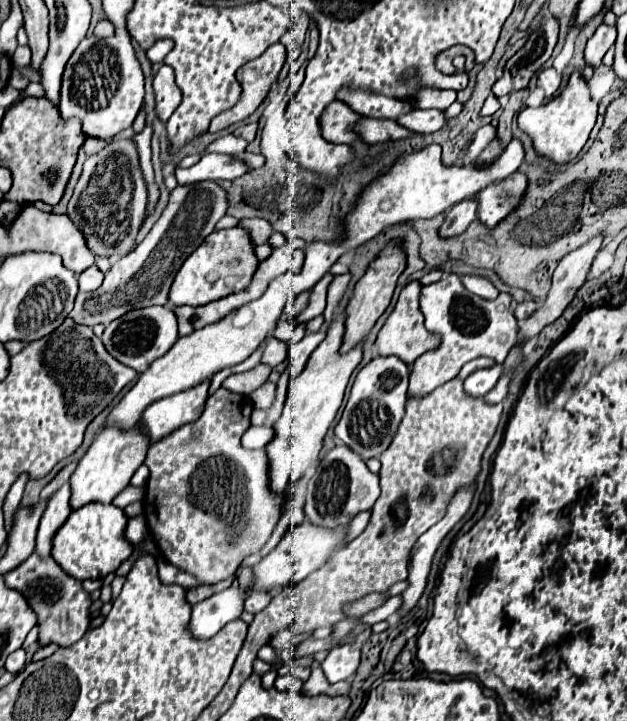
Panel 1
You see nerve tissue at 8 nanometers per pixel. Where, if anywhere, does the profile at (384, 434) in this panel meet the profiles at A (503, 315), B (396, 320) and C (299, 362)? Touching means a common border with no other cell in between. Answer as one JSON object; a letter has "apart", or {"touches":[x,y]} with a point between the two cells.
{"A":{"touches":[409,382]},"B":{"touches":[397,357]},"C":"apart"}

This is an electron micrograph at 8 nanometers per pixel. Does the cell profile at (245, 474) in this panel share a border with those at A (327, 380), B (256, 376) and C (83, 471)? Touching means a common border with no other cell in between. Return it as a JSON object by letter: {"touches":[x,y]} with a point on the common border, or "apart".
{"A":{"touches":[267,477]},"B":{"touches":[234,392]},"C":{"touches":[146,453]}}

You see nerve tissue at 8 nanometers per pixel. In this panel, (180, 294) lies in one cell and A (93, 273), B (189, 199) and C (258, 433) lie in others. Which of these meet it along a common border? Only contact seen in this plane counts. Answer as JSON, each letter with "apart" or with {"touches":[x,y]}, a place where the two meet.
{"A":"apart","B":{"touches":[182,263]},"C":"apart"}

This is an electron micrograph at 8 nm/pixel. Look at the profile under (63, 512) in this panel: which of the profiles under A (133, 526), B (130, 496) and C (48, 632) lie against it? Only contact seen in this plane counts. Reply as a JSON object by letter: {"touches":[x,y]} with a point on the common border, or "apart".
{"A":"apart","B":"apart","C":{"touches":[40,557]}}

